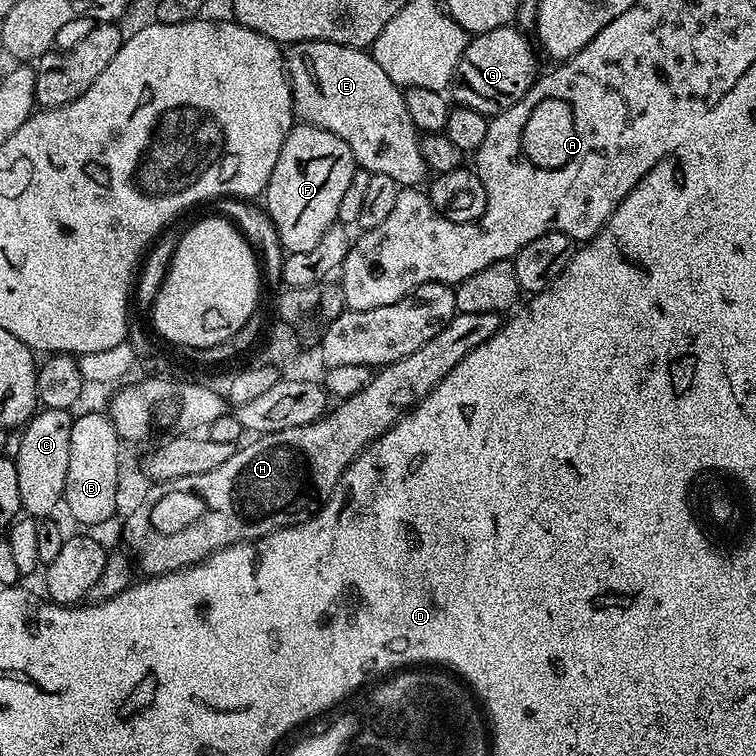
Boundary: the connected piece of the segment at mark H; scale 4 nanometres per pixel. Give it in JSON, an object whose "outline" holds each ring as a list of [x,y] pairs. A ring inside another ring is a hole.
{"outline":[[[457,312],[456,317],[449,322],[442,330],[438,330],[438,334],[434,334],[434,338],[430,338],[430,342],[426,342],[426,346],[418,346],[418,350],[414,350],[414,354],[406,354],[406,358],[398,358],[398,362],[393,364],[385,364],[373,375],[372,381],[366,386],[366,390],[362,390],[358,394],[354,394],[354,398],[346,398],[339,401],[327,414],[315,420],[312,424],[306,426],[294,426],[290,430],[282,430],[281,432],[269,432],[267,434],[257,435],[252,438],[248,445],[237,447],[233,451],[230,458],[226,458],[226,462],[222,462],[222,466],[218,466],[215,470],[210,470],[206,474],[190,474],[186,478],[178,478],[177,480],[161,480],[151,485],[152,489],[145,494],[140,500],[140,505],[133,510],[128,516],[128,521],[124,524],[124,540],[129,544],[131,555],[134,557],[134,564],[137,569],[140,568],[145,577],[161,576],[167,572],[173,572],[179,568],[190,568],[199,560],[206,559],[207,556],[217,552],[220,548],[225,548],[231,544],[243,544],[245,540],[257,540],[263,536],[268,536],[271,532],[276,532],[280,528],[289,528],[292,524],[301,524],[309,520],[311,516],[322,510],[324,503],[330,498],[330,494],[334,494],[334,486],[338,486],[338,482],[342,478],[342,474],[350,465],[355,456],[360,455],[372,441],[376,440],[382,434],[386,434],[392,427],[400,421],[400,417],[408,411],[409,408],[416,407],[420,401],[428,397],[434,390],[434,386],[438,386],[438,382],[442,382],[442,378],[446,374],[450,374],[450,370],[454,370],[454,366],[458,366],[458,362],[462,362],[462,358],[466,358],[466,354],[470,354],[470,350],[474,350],[478,346],[482,346],[482,342],[486,342],[486,338],[490,338],[500,329],[502,323],[501,313],[494,314],[466,314],[465,312]]]}

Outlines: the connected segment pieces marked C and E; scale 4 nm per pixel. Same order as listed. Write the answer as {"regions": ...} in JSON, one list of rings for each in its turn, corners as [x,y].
{"regions":[[[[44,408],[23,427],[15,457],[21,509],[33,519],[51,517],[64,497],[70,458],[70,430],[74,417],[70,410]]],[[[321,40],[289,44],[286,71],[292,81],[292,110],[297,121],[342,138],[365,172],[390,174],[401,186],[425,183],[430,169],[420,149],[421,133],[411,121],[400,85],[390,82],[371,51]]]]}

